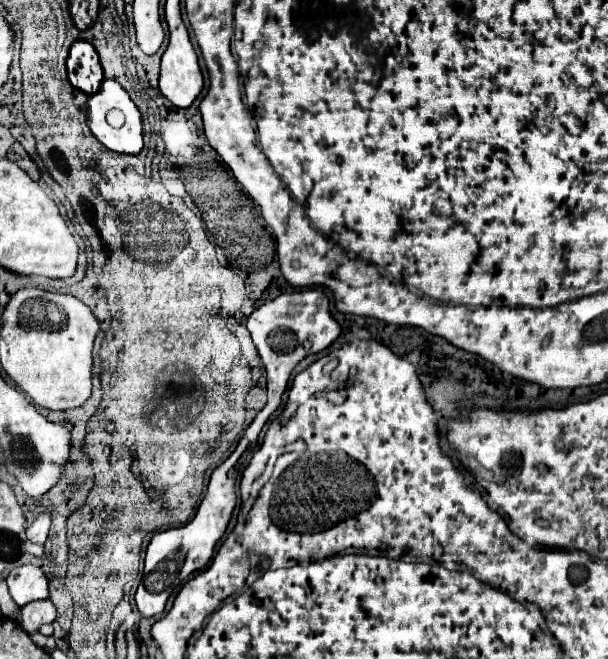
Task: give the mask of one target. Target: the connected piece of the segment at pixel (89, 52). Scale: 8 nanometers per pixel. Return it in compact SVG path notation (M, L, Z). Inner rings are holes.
M75 41L66 61L67 75L72 86L87 95L98 92L104 80L103 69L94 47L86 41Z

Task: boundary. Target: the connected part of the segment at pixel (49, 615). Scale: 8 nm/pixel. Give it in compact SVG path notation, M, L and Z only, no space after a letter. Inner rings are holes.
M50 599L32 601L22 607L22 627L24 631L34 631L44 623L52 623L56 619L56 607Z

